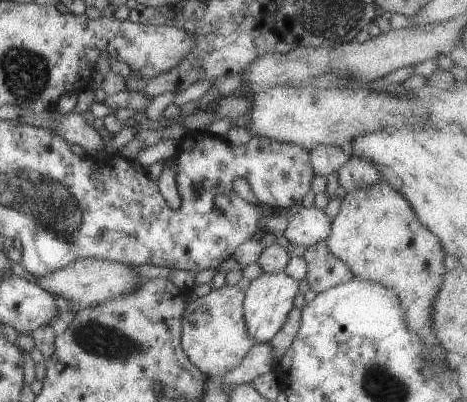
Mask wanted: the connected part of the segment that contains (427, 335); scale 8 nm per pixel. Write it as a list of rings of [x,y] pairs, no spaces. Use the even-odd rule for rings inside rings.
[[[383,181],[347,192],[341,201],[338,214],[333,218],[331,234],[325,241],[331,252],[351,268],[356,278],[376,282],[393,290],[399,297],[401,308],[405,312],[407,328],[415,330],[429,344],[435,342],[435,336],[429,326],[429,318],[431,318],[437,290],[443,282],[443,272],[446,270],[445,252],[441,248],[439,238],[421,224],[418,216],[411,210],[408,200],[402,194]]]

